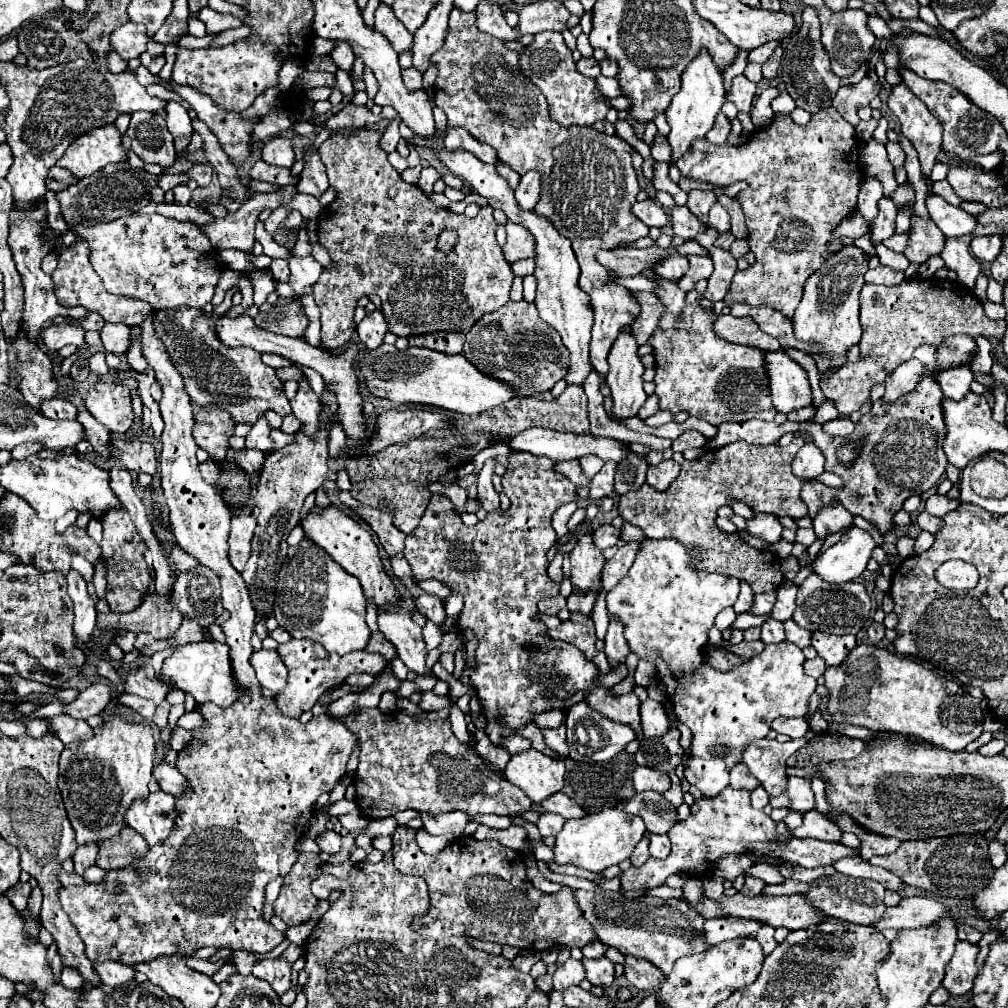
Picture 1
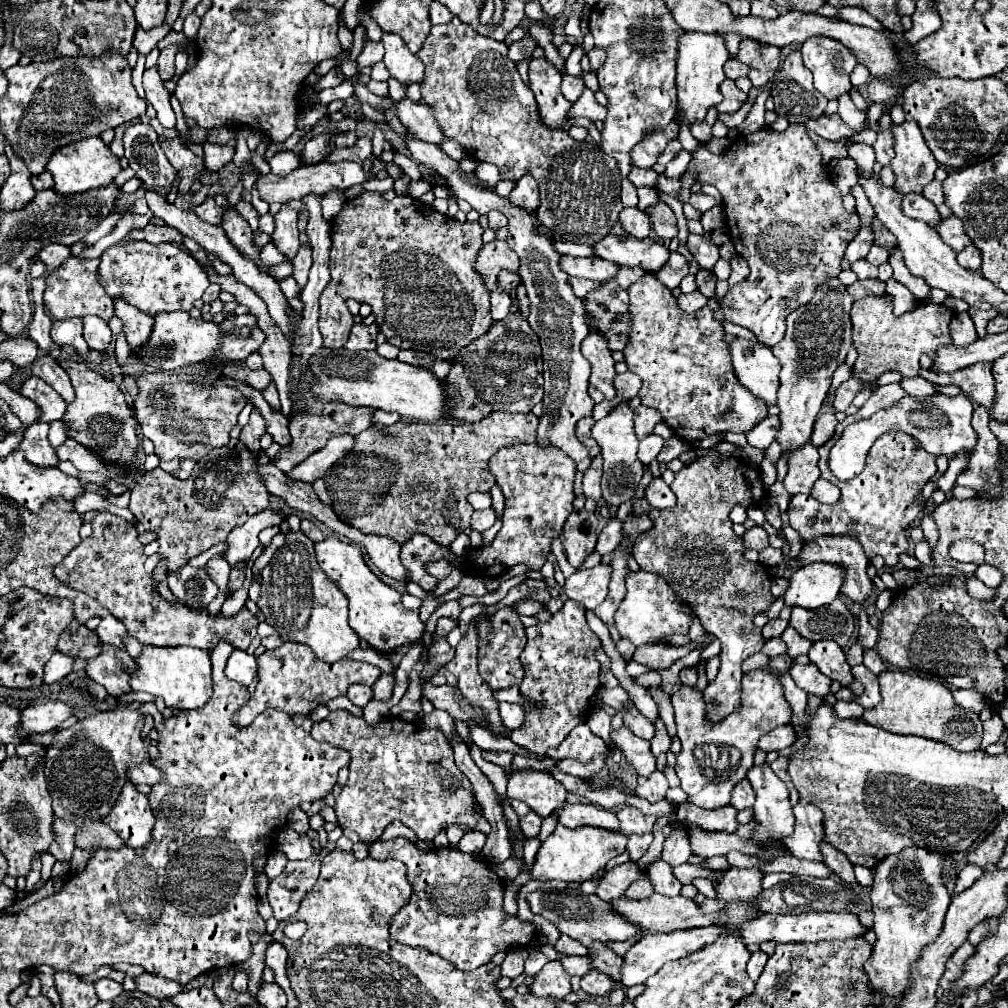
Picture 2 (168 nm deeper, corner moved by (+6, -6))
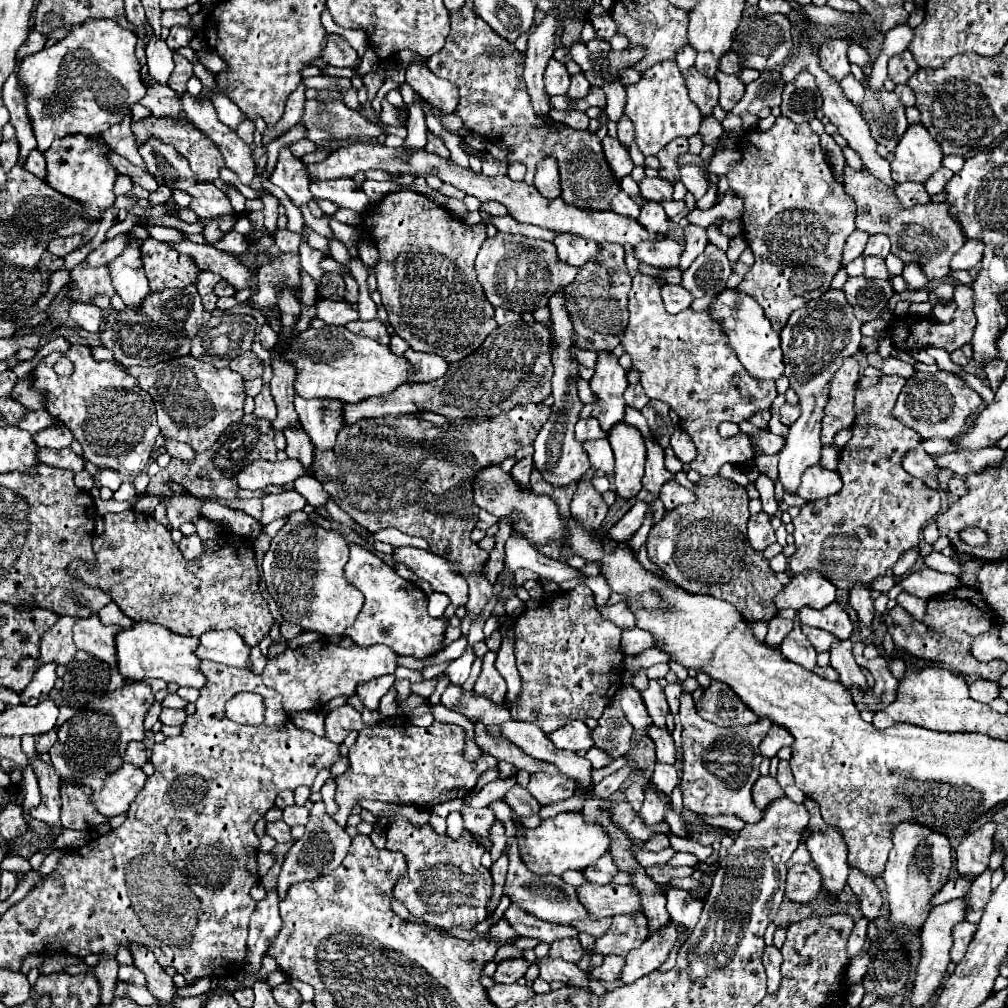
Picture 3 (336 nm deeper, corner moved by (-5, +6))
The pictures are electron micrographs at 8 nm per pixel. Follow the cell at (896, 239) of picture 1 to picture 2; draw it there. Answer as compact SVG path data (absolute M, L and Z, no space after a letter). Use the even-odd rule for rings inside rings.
M874 245L872 249L870 249L870 253L866 255L866 261L868 263L872 263L872 265L882 265L882 263L888 263L888 249L882 249L882 247L878 247L878 245Z

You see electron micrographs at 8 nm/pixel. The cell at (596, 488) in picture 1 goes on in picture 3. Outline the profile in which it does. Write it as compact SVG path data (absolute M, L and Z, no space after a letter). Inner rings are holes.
M597 439L597 441L585 441L583 443L585 453L591 459L591 465L595 465L597 469L605 471L607 475L611 475L614 471L614 454L607 439Z

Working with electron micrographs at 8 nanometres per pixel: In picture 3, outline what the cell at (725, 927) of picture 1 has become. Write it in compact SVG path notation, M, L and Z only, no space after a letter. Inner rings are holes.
M671 923L671 925L667 925L667 929L663 933L655 933L639 949L629 951L619 979L627 985L627 983L637 981L639 977L659 969L665 963L665 959L669 957L669 951L675 947L675 939L677 939L677 929Z

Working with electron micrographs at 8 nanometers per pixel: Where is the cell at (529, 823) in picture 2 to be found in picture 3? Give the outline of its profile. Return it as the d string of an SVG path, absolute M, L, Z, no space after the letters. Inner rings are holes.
M515 783L503 797L503 801L507 805L511 805L511 809L517 815L533 815L539 811L539 803L531 797L531 793L527 793L527 789L523 789L519 783Z

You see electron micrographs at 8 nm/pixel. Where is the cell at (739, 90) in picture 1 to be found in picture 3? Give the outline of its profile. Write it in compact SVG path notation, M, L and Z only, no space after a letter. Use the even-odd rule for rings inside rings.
M719 73L715 81L719 85L719 107L723 107L723 111L733 111L733 107L745 93L743 81L737 75L725 75L725 73Z

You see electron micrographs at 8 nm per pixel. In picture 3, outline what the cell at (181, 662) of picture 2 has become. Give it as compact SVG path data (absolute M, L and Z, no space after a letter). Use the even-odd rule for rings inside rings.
M133 623L131 629L117 633L115 649L117 649L117 671L123 679L141 681L147 677L163 679L167 683L177 683L179 687L195 687L201 689L205 685L205 677L199 671L199 659L195 657L195 645L199 639L183 637L163 629L155 623Z

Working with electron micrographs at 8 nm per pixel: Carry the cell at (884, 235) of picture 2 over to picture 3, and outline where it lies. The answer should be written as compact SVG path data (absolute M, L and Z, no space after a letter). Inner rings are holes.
M845 165L845 191L857 203L857 219L855 227L869 235L885 233L891 239L891 253L899 257L905 265L917 263L921 271L927 275L927 281L939 281L949 273L951 257L963 247L965 235L955 219L947 213L947 203L927 203L915 205L911 209L903 209L897 197L883 185L883 181L875 181L867 169L851 169Z

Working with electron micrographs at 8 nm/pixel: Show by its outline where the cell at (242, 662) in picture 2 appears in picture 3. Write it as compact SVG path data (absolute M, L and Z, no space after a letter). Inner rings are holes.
M207 631L199 637L199 647L195 649L195 655L199 659L211 659L223 665L245 667L249 647L235 631Z

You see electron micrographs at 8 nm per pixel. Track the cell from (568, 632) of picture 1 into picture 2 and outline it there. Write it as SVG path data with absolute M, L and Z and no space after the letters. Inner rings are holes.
M566 601L548 623L538 623L536 627L526 629L528 643L520 655L526 675L520 691L542 703L544 709L526 709L526 723L520 729L514 729L510 737L518 745L540 755L546 755L548 749L560 745L576 725L586 721L592 709L592 697L600 685L600 663L594 657L600 641L590 631L584 611L584 605Z

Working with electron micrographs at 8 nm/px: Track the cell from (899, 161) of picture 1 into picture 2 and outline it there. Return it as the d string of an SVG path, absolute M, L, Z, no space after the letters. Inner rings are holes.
M882 115L880 119L880 131L878 131L878 139L874 143L874 151L876 151L876 161L880 165L890 165L892 161L892 145L894 145L894 139L892 139L892 133L890 133L890 117L888 115Z

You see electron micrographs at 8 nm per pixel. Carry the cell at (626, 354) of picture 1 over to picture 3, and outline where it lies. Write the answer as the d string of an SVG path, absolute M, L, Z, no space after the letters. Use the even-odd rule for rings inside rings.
M619 423L609 433L609 443L615 453L615 493L621 499L631 499L639 493L643 465L645 465L645 445L637 427Z

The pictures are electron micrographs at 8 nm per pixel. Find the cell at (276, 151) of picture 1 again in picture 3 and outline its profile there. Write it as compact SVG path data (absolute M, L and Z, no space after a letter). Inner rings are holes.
M301 139L301 141L297 141L297 143L293 143L291 145L291 153L295 155L295 157L303 157L303 155L307 155L307 153L311 153L313 149L317 149L317 145L313 143L313 141L309 141L309 139Z

